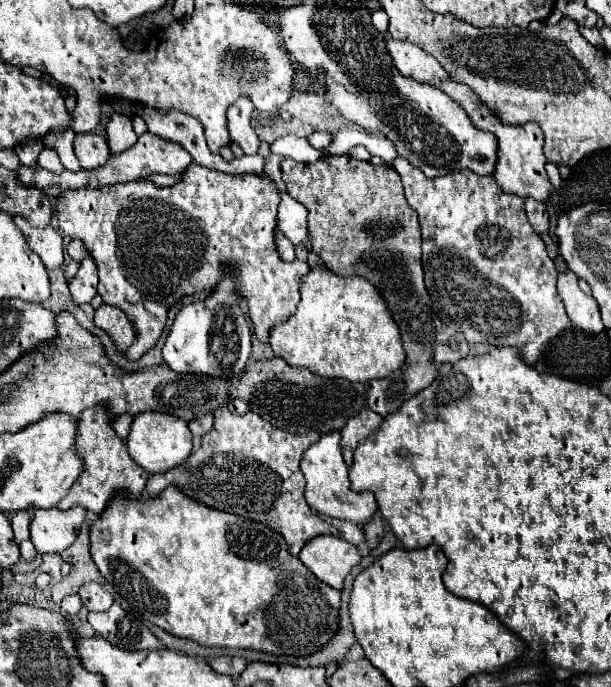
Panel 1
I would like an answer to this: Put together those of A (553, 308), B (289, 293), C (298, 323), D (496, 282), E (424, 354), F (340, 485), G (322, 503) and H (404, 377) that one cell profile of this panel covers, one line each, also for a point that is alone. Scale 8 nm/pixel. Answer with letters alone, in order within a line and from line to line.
A D
B
C
E H
F G

